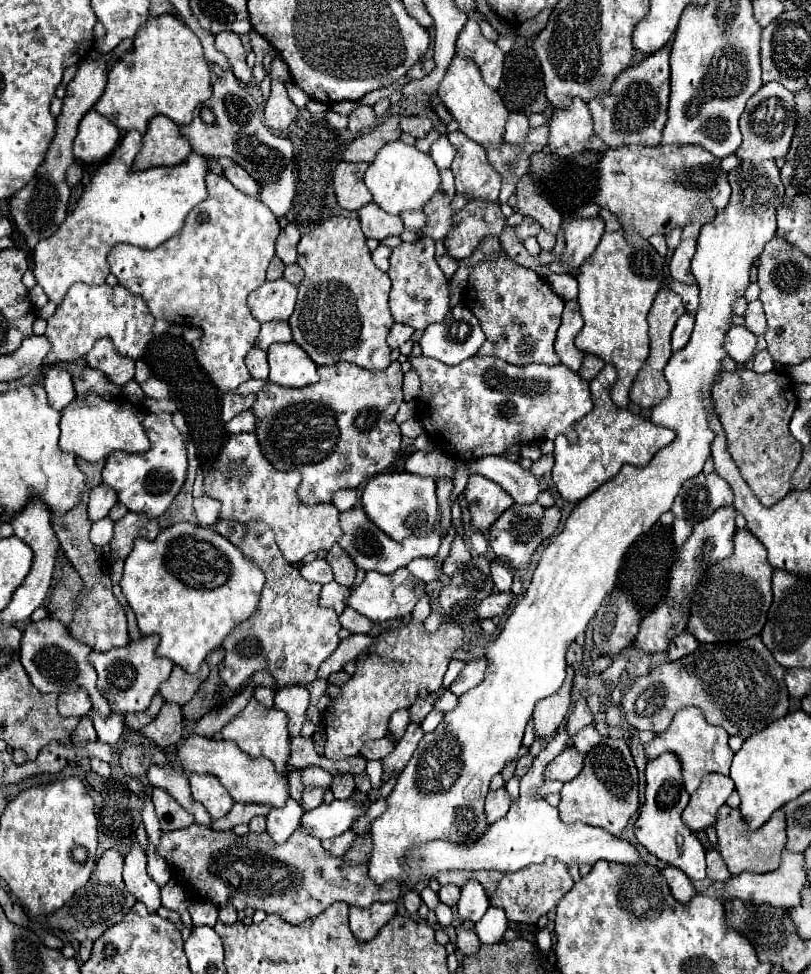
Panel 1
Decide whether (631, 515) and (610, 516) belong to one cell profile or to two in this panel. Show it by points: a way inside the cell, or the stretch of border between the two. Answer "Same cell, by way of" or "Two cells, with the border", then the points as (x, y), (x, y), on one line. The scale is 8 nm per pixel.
Same cell, by way of (621, 513)

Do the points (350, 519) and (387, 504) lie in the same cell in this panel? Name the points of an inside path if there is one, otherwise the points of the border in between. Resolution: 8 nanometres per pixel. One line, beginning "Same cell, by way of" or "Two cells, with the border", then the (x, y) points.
Two cells, with the border (361, 503), (370, 519), (376, 524), (376, 527), (379, 527), (387, 536), (390, 536), (397, 542), (404, 540), (407, 536), (423, 537), (435, 531)

